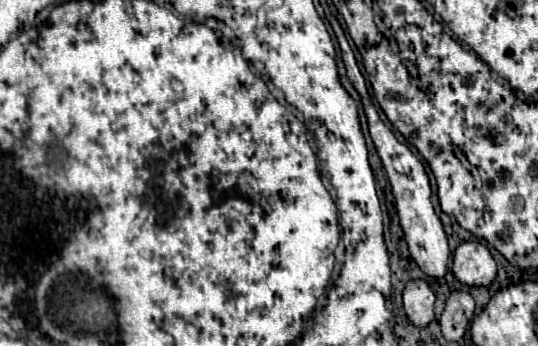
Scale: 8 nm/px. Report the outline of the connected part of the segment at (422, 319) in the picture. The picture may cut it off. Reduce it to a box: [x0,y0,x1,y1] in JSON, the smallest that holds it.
[404,279,436,327]

